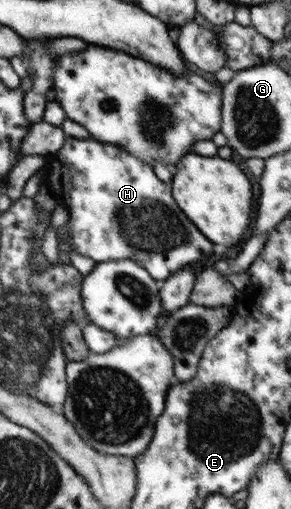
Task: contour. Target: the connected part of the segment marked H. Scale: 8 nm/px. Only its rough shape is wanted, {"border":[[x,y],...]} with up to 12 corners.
{"border":[[65,141],[63,256],[155,281],[216,256],[171,185],[118,145]]}

